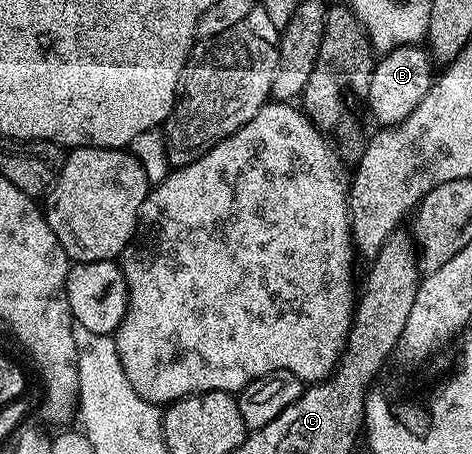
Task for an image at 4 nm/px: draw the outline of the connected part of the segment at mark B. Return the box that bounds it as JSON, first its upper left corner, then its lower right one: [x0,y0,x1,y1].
[363,45,435,127]

